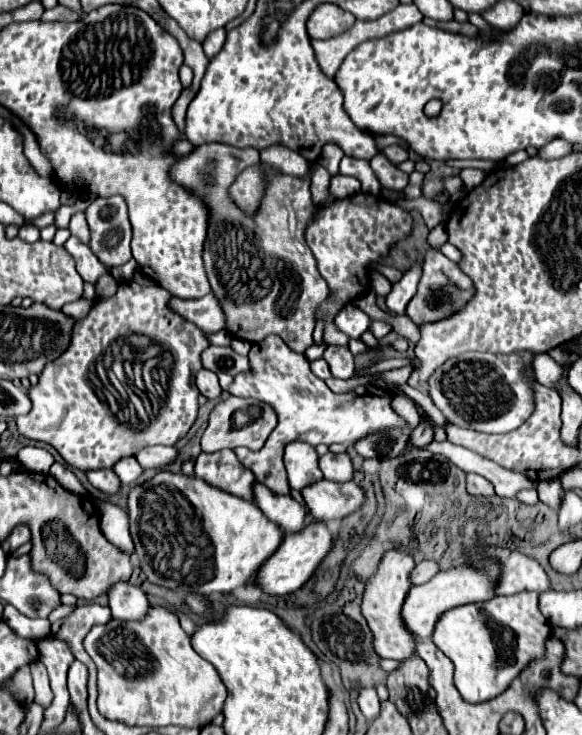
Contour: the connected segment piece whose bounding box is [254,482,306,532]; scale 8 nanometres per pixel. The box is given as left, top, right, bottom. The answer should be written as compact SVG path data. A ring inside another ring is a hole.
M254 484L254 498L258 508L264 512L264 516L280 526L282 532L298 532L306 526L306 512L300 502L296 502L292 496L282 496L276 492L270 492L262 484Z

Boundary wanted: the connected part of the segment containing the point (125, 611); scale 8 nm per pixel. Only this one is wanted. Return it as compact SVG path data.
M120 582L112 586L112 590L108 592L108 598L110 598L112 616L122 622L142 620L150 610L150 602L146 594L138 586L132 586L128 582Z

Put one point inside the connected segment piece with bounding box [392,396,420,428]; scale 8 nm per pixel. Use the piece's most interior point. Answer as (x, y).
(404, 407)

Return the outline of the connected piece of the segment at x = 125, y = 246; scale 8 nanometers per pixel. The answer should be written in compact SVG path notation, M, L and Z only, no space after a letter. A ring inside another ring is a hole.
M122 196L90 202L86 220L90 226L90 250L106 266L122 266L130 260L130 220Z

